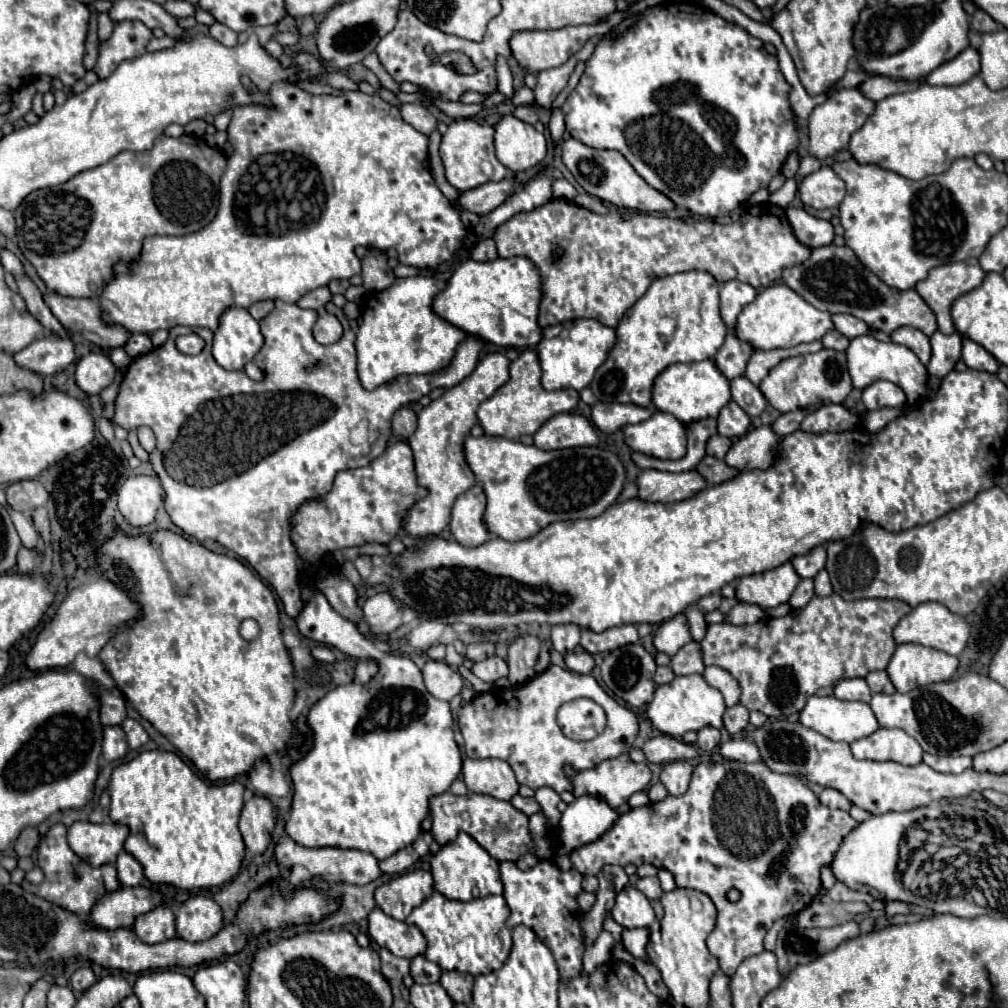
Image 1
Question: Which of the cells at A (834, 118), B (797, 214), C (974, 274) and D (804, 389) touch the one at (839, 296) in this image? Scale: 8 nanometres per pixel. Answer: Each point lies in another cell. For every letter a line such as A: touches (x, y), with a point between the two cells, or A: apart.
A: apart
B: touches (821, 245)
C: touches (929, 307)
D: apart

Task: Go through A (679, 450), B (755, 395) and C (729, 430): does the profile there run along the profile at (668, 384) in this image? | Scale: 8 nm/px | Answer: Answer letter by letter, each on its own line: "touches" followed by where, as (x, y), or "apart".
A: touches (670, 413)
B: touches (730, 390)
C: touches (722, 407)

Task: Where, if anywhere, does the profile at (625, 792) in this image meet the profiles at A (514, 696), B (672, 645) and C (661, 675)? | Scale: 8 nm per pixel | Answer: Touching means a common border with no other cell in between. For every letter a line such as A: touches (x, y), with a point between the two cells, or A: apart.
A: touches (598, 763)
B: apart
C: apart

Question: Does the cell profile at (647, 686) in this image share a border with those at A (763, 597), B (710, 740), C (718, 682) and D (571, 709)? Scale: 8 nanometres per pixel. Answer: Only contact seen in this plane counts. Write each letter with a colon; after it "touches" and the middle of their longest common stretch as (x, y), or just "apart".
A: apart
B: apart
C: apart
D: apart

